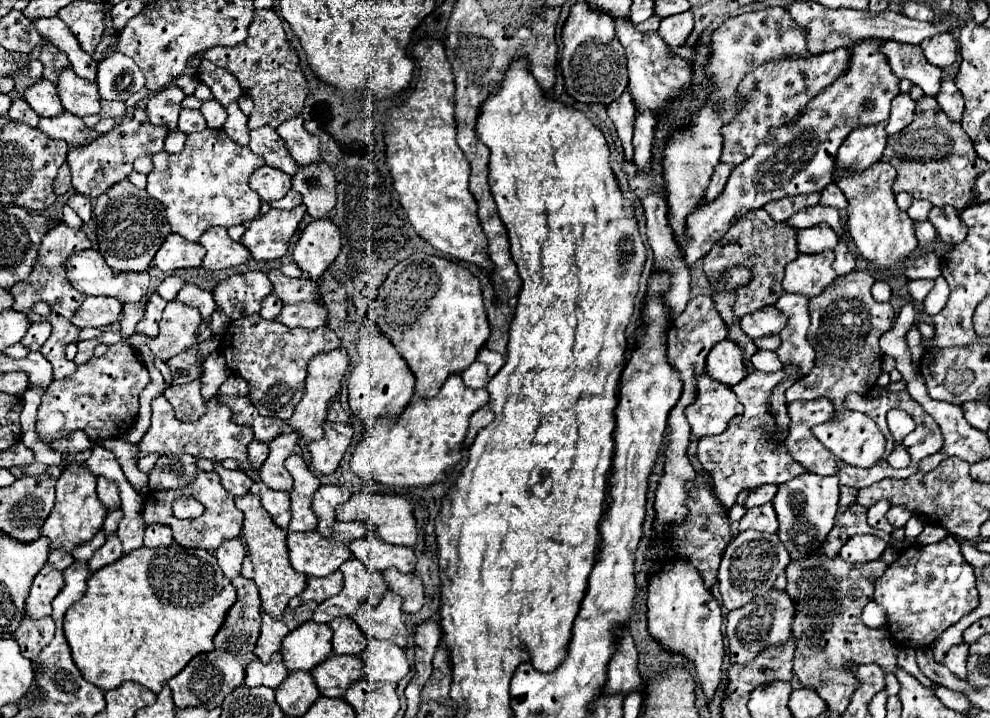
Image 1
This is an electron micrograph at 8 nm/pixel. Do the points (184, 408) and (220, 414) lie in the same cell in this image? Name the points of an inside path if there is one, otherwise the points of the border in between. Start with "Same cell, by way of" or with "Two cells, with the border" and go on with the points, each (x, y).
Two cells, with the border (164, 395), (171, 403), (175, 416), (186, 421), (198, 420), (205, 413), (205, 400)

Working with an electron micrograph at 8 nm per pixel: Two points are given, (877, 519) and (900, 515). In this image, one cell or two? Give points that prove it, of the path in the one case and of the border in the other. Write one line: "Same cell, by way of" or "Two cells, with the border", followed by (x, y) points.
Two cells, with the border (888, 511), (886, 515), (888, 521)

